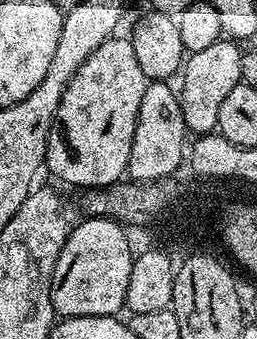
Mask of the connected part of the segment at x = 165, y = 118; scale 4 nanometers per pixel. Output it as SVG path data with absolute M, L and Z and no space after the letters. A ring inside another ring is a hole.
M150 81L143 92L143 101L139 104L139 120L135 120L135 140L131 140L131 160L127 171L128 177L133 177L137 184L160 182L162 178L176 175L187 154L187 131L181 100L178 91L169 86L171 85L168 81Z

